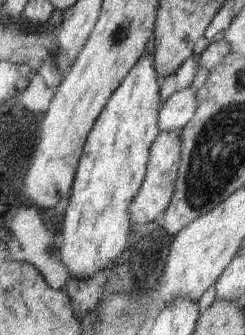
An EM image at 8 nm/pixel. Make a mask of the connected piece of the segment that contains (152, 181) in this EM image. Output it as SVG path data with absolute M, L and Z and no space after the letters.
M158 131L155 140L151 143L146 173L139 190L135 193L128 208L129 218L135 224L145 224L155 220L169 204L180 161L180 131Z

